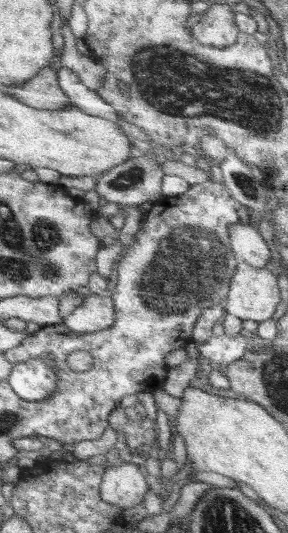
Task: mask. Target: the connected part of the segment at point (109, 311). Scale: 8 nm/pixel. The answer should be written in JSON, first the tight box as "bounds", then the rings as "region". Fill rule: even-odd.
{"bounds":[61,293,115,333],"region":[[[91,293],[66,316],[61,329],[74,333],[92,333],[101,329],[112,329],[115,320],[115,307],[111,296],[107,293]]]}

